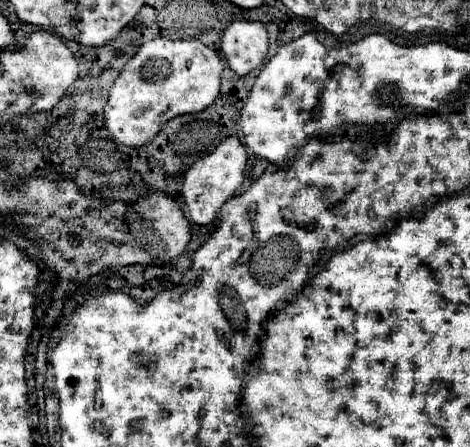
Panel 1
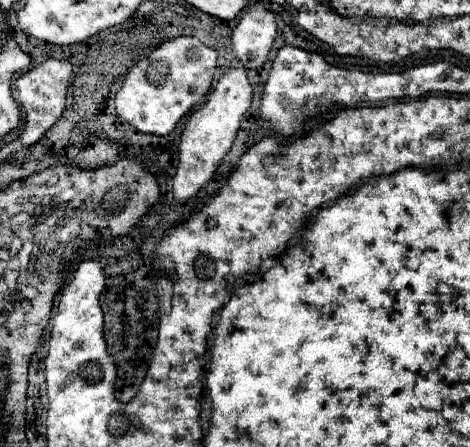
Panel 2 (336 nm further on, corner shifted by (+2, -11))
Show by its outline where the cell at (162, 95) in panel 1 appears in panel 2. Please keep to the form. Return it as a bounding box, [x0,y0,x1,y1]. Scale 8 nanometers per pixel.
[116,36,216,136]

